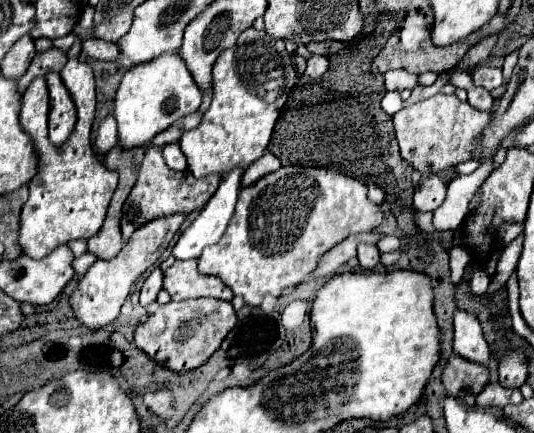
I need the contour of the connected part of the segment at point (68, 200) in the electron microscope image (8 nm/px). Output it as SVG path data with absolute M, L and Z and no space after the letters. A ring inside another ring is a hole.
M79 58L67 60L61 80L77 106L77 126L65 146L53 146L47 136L47 84L37 78L23 94L19 122L29 134L39 160L37 174L29 182L29 200L21 210L19 238L25 256L43 258L53 248L71 240L87 240L103 226L109 200L117 188L117 174L107 170L91 150L91 126L95 118L95 82L91 66Z

